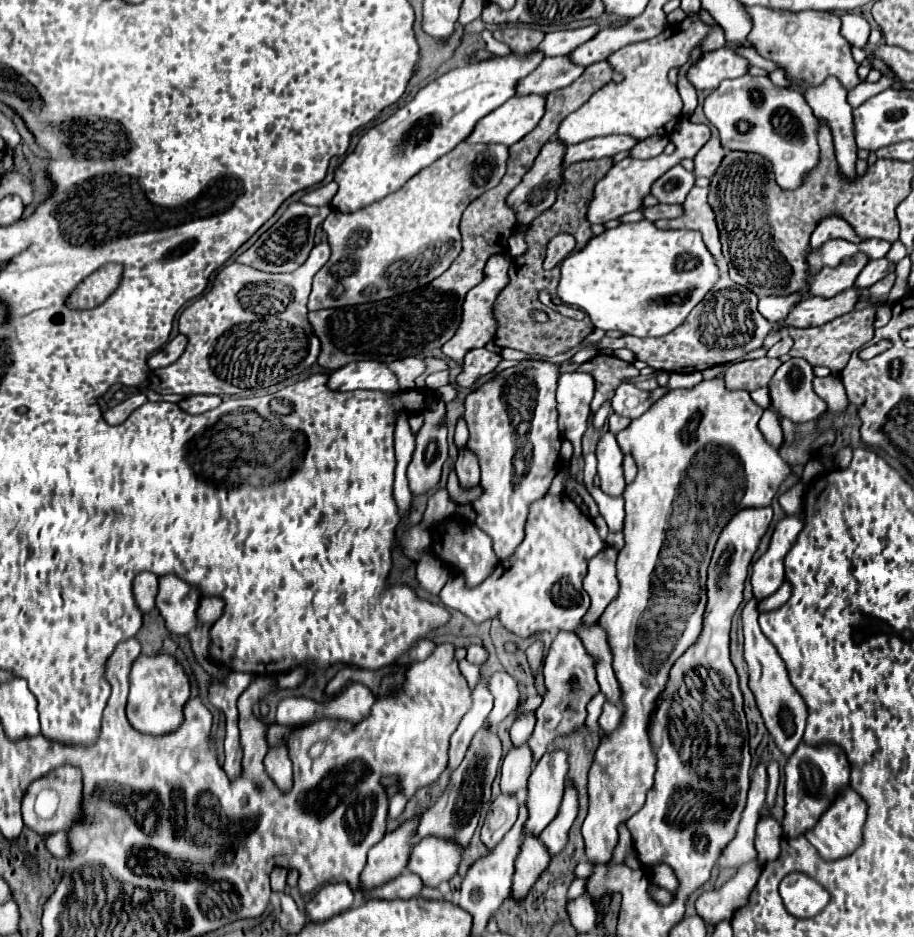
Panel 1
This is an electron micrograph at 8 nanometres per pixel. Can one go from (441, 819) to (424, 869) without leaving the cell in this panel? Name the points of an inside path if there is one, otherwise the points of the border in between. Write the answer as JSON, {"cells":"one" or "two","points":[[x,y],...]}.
{"cells":"two","points":[[415,841],[435,836],[454,841],[465,851]]}

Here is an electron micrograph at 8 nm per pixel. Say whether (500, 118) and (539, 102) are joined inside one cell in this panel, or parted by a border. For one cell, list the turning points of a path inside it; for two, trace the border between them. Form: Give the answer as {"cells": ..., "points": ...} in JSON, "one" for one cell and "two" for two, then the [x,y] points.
{"cells":"one","points":[[502,117]]}

